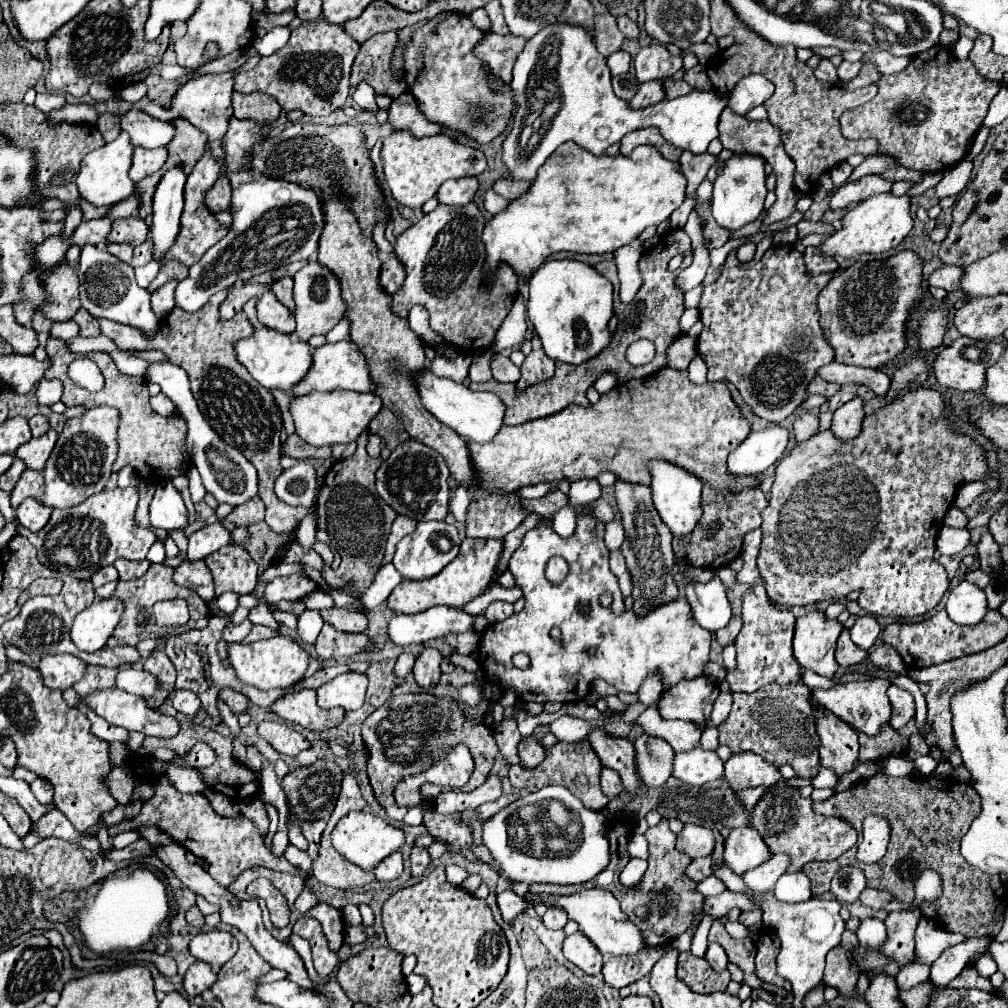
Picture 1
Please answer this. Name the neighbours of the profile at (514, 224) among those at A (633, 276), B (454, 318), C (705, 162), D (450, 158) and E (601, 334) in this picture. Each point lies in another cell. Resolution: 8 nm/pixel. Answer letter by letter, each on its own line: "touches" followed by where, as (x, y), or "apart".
A: touches (627, 244)
B: touches (484, 259)
C: touches (683, 175)
D: apart
E: touches (538, 267)

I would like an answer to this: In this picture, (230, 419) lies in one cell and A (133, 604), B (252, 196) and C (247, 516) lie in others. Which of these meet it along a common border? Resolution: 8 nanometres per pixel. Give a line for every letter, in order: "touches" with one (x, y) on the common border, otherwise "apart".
A: apart
B: touches (201, 306)
C: touches (264, 506)

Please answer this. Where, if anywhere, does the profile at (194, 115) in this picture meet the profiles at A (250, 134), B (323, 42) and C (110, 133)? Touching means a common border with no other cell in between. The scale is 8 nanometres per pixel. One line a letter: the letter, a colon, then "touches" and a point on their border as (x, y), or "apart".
A: touches (223, 138)
B: touches (234, 81)
C: apart

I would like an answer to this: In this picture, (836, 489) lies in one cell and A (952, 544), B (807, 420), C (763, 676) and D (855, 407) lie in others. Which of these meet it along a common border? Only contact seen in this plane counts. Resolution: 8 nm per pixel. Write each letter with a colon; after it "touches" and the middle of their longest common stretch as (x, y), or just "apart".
A: touches (936, 537)
B: touches (807, 439)
C: touches (766, 590)
D: touches (847, 439)

